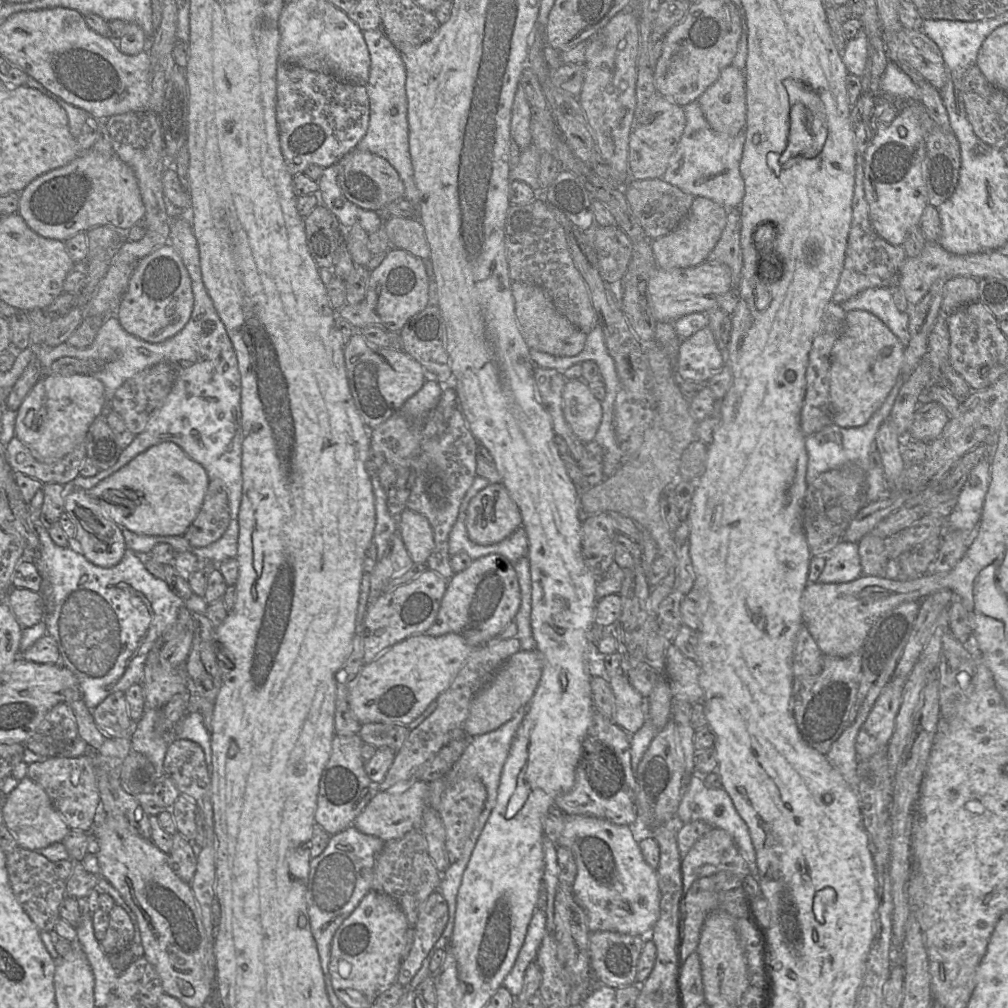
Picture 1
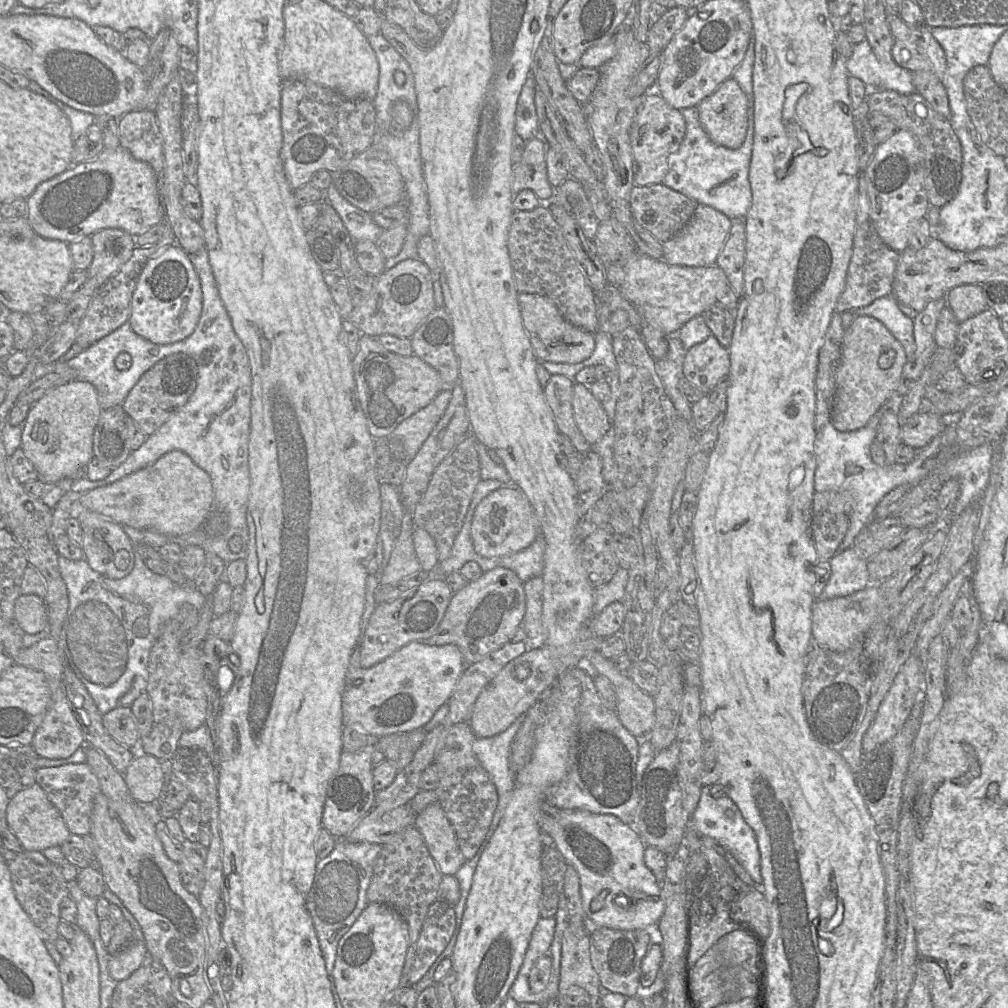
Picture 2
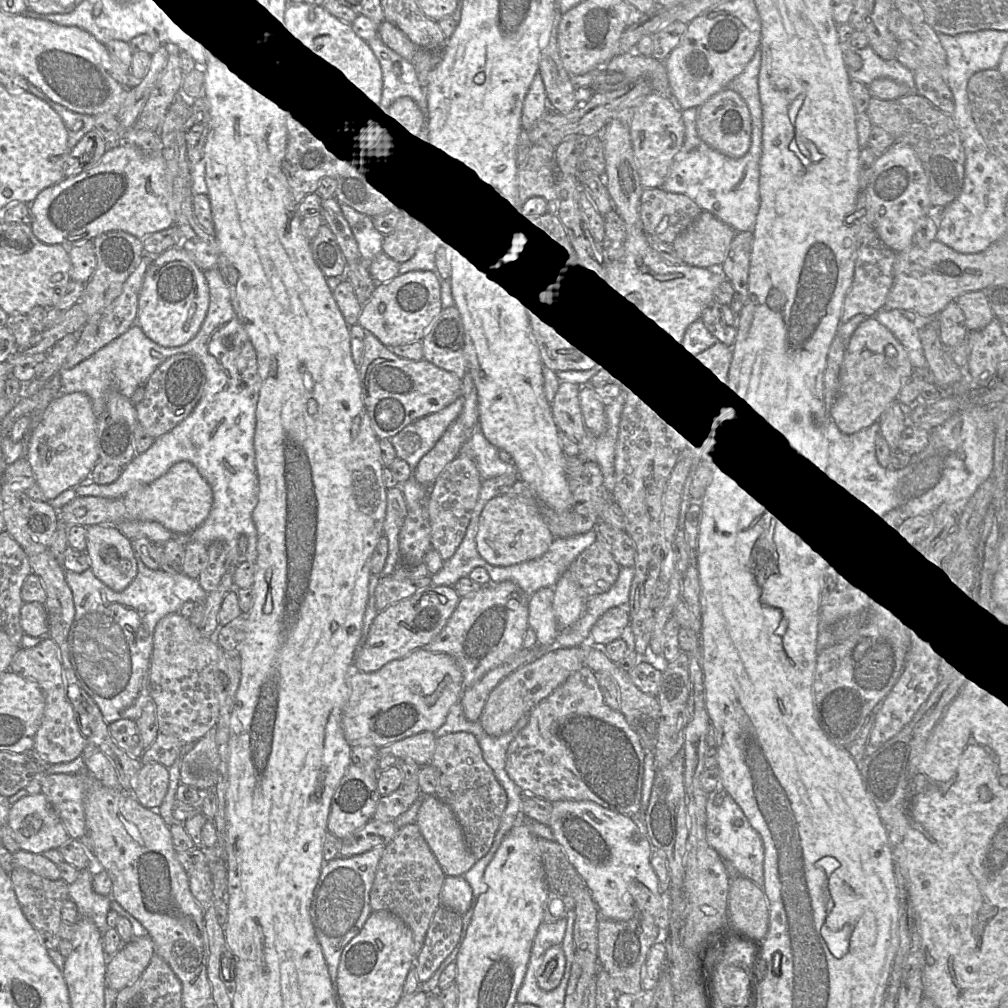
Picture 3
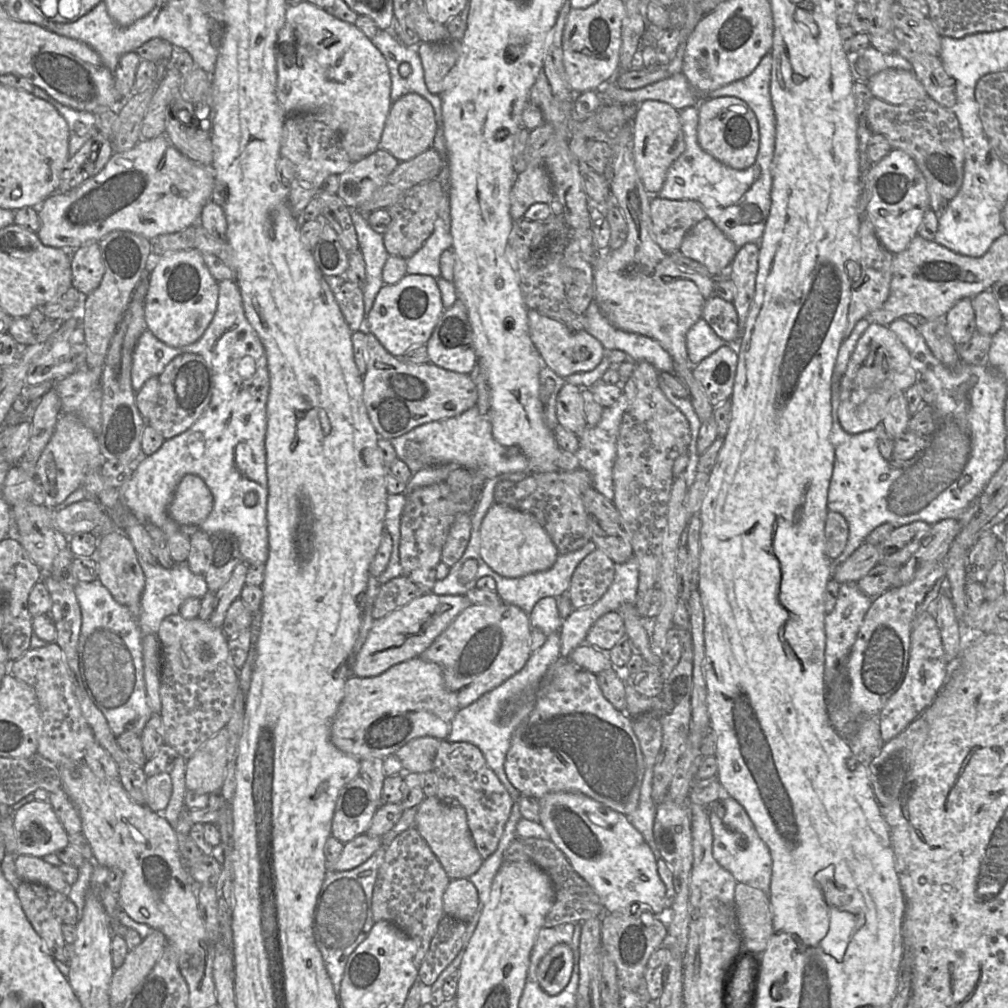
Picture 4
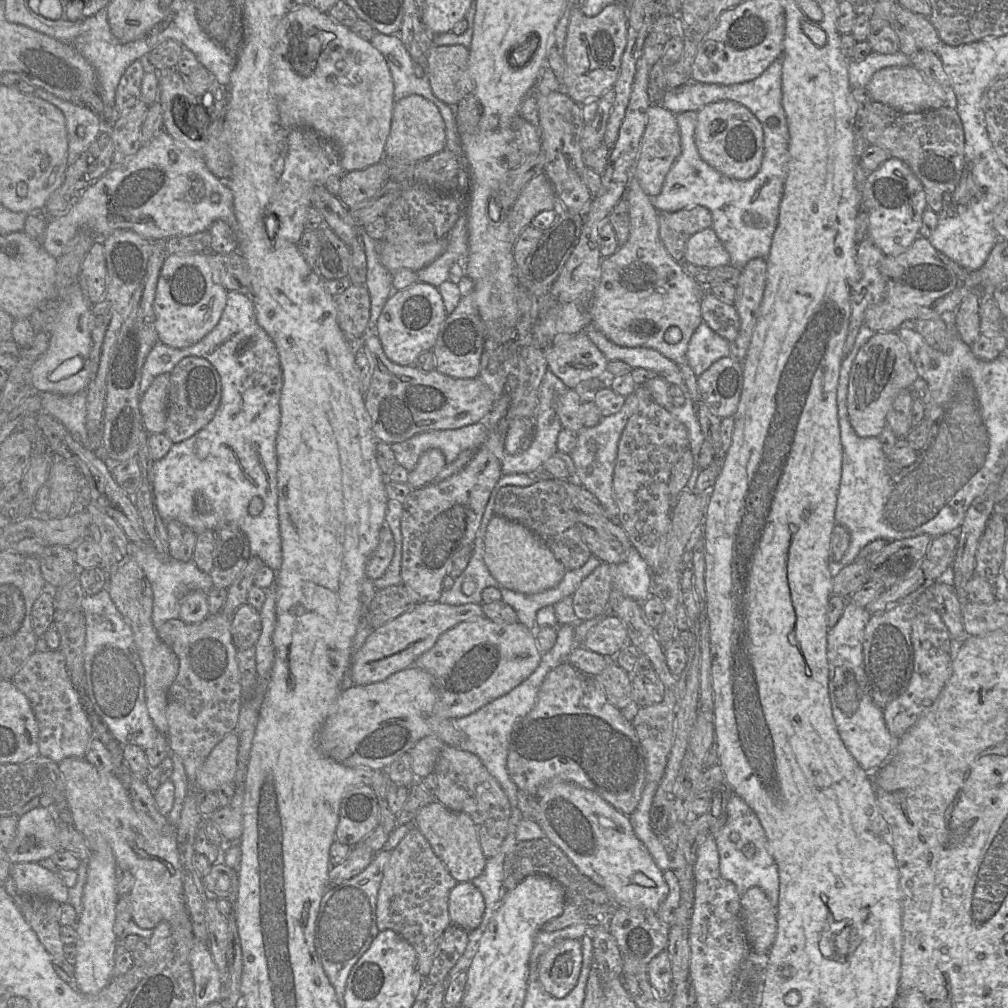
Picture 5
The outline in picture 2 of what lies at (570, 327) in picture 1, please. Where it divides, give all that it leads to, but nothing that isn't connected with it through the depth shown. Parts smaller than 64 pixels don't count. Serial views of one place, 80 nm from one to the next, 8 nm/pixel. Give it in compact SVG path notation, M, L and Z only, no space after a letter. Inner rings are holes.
M518 293L518 302L525 331L539 362L580 363L591 356L595 349L595 337L568 322L555 304L545 296Z

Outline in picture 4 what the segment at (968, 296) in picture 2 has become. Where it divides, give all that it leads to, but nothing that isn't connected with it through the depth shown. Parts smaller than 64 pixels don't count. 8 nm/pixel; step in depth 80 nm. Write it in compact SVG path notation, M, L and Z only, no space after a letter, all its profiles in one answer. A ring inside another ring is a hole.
M989 290L982 291L972 297L971 304L975 313L976 330L978 333L992 336L1002 328L1003 316Z

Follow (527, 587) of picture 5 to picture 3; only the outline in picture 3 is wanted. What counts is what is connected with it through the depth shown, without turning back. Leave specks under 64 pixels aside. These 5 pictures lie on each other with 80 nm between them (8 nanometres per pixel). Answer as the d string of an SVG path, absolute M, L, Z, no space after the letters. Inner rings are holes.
M499 494L485 504L480 514L476 548L487 563L506 567L543 556L554 539L538 511L534 498Z

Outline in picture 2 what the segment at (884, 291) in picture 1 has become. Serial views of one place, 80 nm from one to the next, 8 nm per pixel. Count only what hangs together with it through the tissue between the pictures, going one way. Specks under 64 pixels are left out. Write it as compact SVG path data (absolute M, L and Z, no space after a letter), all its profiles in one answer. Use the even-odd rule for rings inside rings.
M891 295L881 297L873 301L870 305L851 309L849 311L845 311L841 313L842 316L842 325L844 330L849 328L853 320L858 316L870 316L877 320L879 320L889 331L890 333L899 341L899 343L904 348L907 360L912 358L915 353L915 340L914 340L914 324L913 320L906 316L901 310L898 308L897 300L894 299Z

